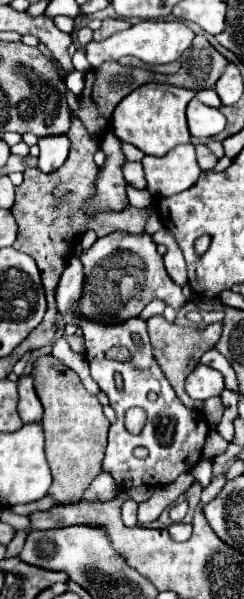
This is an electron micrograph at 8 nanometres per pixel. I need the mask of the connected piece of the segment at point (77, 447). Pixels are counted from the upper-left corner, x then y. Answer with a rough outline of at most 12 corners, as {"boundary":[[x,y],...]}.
{"boundary":[[55,357],[33,367],[57,503],[101,471],[109,421]]}

